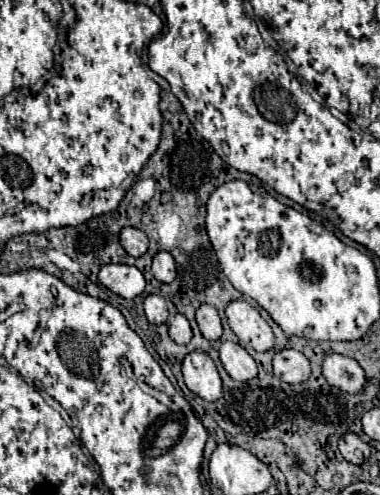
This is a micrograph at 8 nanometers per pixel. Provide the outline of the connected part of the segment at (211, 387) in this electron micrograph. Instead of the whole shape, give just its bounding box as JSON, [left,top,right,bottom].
[182,351,222,401]

